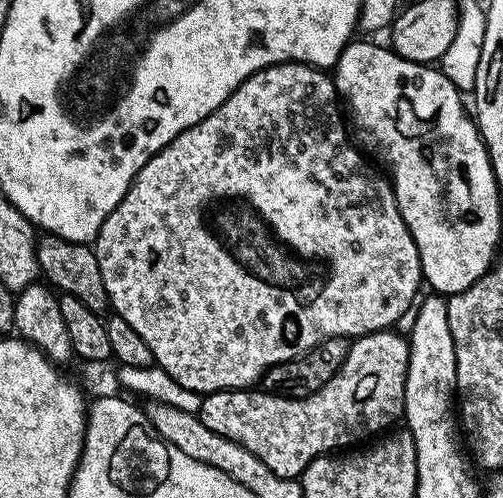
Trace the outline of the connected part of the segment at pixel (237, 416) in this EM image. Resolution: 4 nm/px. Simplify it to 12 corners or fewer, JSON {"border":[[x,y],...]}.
{"border":[[369,332],[311,396],[211,392],[196,415],[301,477],[403,419],[410,341]]}

